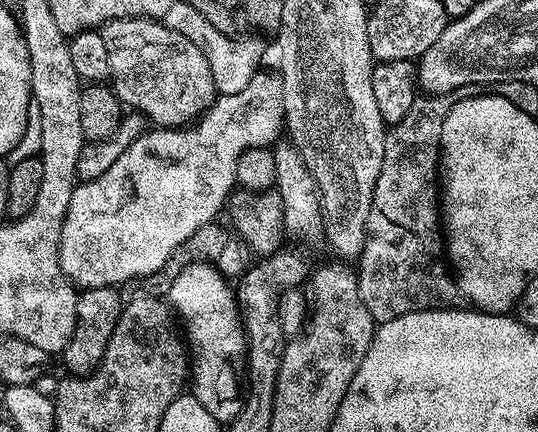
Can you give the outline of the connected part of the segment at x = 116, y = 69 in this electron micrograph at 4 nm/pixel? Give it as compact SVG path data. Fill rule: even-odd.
M156 18L112 20L102 29L110 54L110 87L121 105L142 113L153 125L183 128L199 121L218 99L206 54Z

